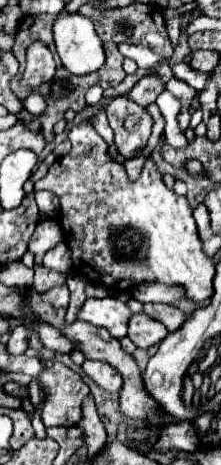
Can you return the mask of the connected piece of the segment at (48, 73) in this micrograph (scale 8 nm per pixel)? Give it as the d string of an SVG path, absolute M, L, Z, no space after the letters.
M33 43L27 51L27 67L23 73L23 85L39 87L41 83L53 79L55 75L55 59L51 51L43 43Z

